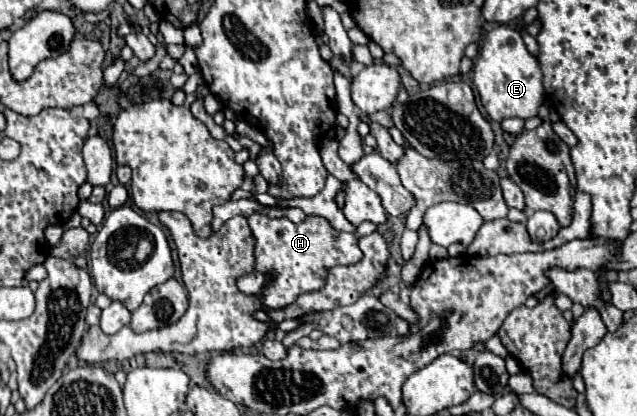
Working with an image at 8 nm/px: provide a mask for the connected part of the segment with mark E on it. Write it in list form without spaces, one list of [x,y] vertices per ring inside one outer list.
[[[506,25],[494,27],[482,43],[480,57],[473,66],[472,87],[480,95],[484,109],[492,121],[502,121],[506,117],[530,119],[538,115],[538,107],[544,99],[542,71],[538,59],[526,49],[520,33]]]

